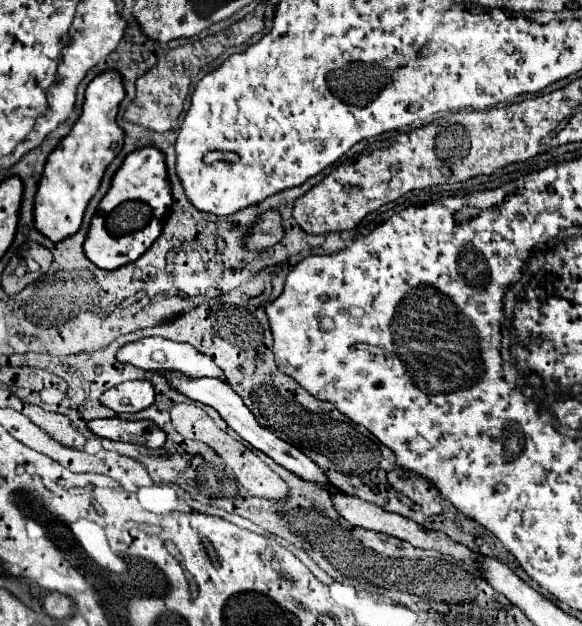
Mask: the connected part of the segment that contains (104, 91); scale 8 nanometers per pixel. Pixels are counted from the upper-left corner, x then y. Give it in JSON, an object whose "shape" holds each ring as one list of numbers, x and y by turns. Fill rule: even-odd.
{"shape":[[113,69,99,73,87,85,81,117,71,133,47,157,35,197,35,227,55,243,79,231,83,213,91,197,97,193,105,169,123,147,125,131,117,125,117,111,123,97,125,89,121,75]]}

